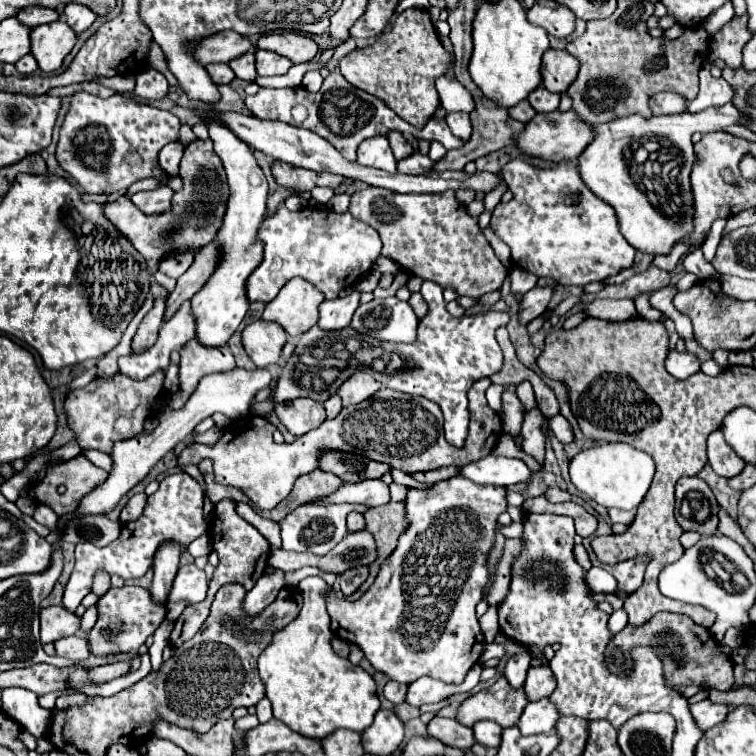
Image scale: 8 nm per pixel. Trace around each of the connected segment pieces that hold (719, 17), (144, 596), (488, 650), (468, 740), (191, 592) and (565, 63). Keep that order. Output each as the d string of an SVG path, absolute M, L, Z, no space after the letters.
M726 2L720 10L716 10L716 12L704 22L704 28L706 28L710 34L716 34L718 28L720 28L724 22L732 20L732 18L734 18L734 6L732 6L732 2Z
M122 586L110 588L104 598L98 600L98 622L88 634L90 650L94 656L108 656L116 652L138 654L138 646L146 642L150 634L160 626L166 618L166 608L162 604L152 602L150 592L140 586Z
M486 644L486 648L484 648L484 654L482 654L482 662L486 662L486 660L490 660L490 658L498 658L498 660L502 660L502 658L506 658L506 650L504 650L504 644Z
M436 716L430 724L428 724L428 734L438 738L440 742L448 744L448 746L454 746L454 748L462 748L462 750L468 750L474 746L476 738L472 734L472 728L460 724L458 720L454 718L442 718L442 716Z
M196 564L182 566L176 574L172 592L170 592L170 602L202 602L208 592L208 578L206 572L196 568Z
M548 50L542 58L542 78L548 92L566 92L568 86L576 80L580 62L566 50Z

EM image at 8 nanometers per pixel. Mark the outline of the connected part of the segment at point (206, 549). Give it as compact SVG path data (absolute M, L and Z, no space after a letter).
M200 536L194 544L188 546L188 552L194 556L194 558L200 558L200 556L206 556L212 552L212 542L208 536Z

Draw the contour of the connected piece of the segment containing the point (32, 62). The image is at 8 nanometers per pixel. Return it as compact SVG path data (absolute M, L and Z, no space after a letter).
M26 54L24 58L20 58L20 60L16 62L16 68L18 68L18 72L22 72L22 74L32 74L32 72L38 70L36 58L32 58L32 54Z

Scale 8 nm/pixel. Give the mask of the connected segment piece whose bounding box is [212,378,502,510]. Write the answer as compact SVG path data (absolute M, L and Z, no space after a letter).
M482 378L468 392L470 432L462 448L456 448L444 440L442 410L434 402L422 396L408 396L404 392L382 388L372 398L356 406L342 408L342 412L334 420L326 420L320 428L296 438L292 444L276 444L272 440L274 426L264 418L250 416L232 422L230 426L226 426L224 434L240 434L240 438L236 438L240 446L220 446L224 454L220 454L220 458L212 458L214 480L226 486L240 488L260 510L272 510L290 494L298 476L318 468L320 454L328 450L354 452L366 456L368 460L386 462L390 468L398 468L406 474L436 470L442 466L466 466L468 462L476 462L488 456L502 434L502 420L488 406L484 396L490 384L490 378Z

